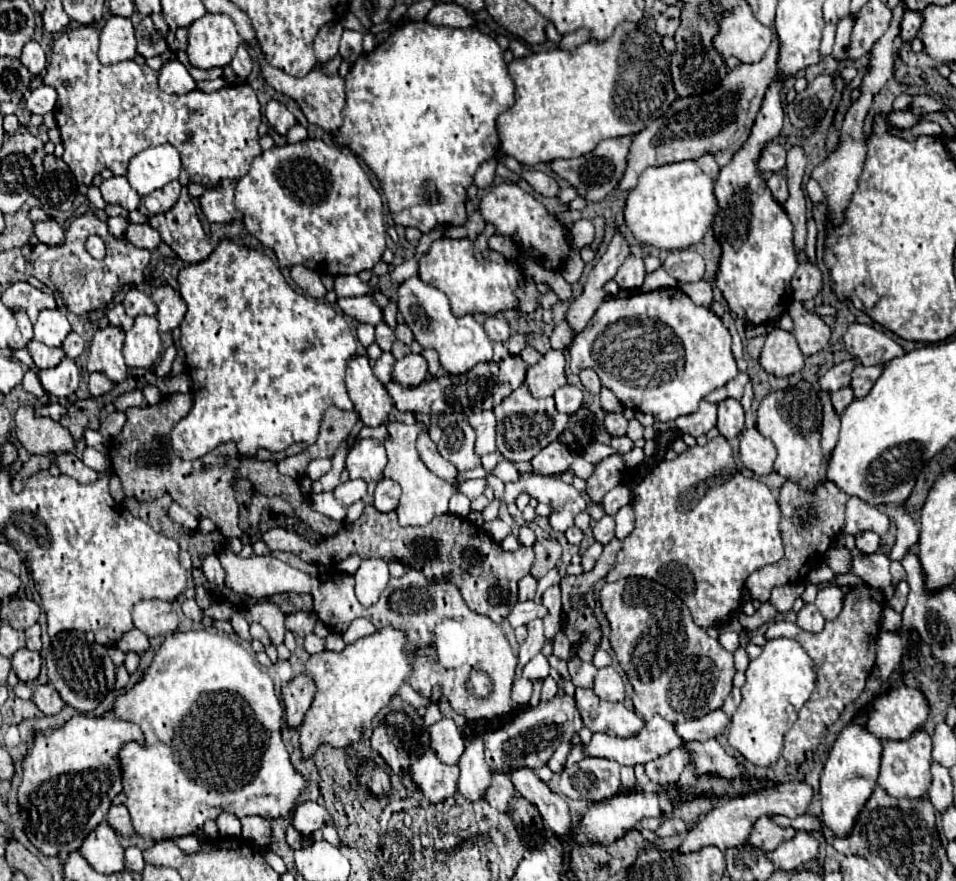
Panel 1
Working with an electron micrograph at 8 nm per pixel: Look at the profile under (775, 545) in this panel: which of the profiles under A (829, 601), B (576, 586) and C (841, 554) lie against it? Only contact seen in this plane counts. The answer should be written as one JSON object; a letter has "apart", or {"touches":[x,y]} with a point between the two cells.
{"A":"apart","B":{"touches":[616,558]},"C":"apart"}

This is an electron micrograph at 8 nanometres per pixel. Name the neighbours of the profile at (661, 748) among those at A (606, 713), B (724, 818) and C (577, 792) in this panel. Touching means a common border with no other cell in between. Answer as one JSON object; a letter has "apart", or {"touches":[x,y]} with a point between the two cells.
{"A":{"touches":[618,737]},"B":"apart","C":{"touches":[606,758]}}

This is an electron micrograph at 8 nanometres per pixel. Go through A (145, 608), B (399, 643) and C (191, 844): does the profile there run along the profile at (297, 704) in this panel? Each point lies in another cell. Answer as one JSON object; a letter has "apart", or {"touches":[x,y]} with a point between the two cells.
{"A":"apart","B":{"touches":[313,696]},"C":"apart"}

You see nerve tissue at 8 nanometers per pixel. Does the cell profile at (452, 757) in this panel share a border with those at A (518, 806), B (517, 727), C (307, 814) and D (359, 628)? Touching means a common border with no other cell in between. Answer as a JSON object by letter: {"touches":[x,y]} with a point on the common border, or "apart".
{"A":"apart","B":"apart","C":"apart","D":"apart"}

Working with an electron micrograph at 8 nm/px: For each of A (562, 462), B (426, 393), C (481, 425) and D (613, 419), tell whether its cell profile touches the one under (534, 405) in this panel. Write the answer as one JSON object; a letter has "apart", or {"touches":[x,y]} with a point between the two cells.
{"A":{"touches":[543,447]},"B":{"touches":[507,396]},"C":{"touches":[496,429]},"D":"apart"}

